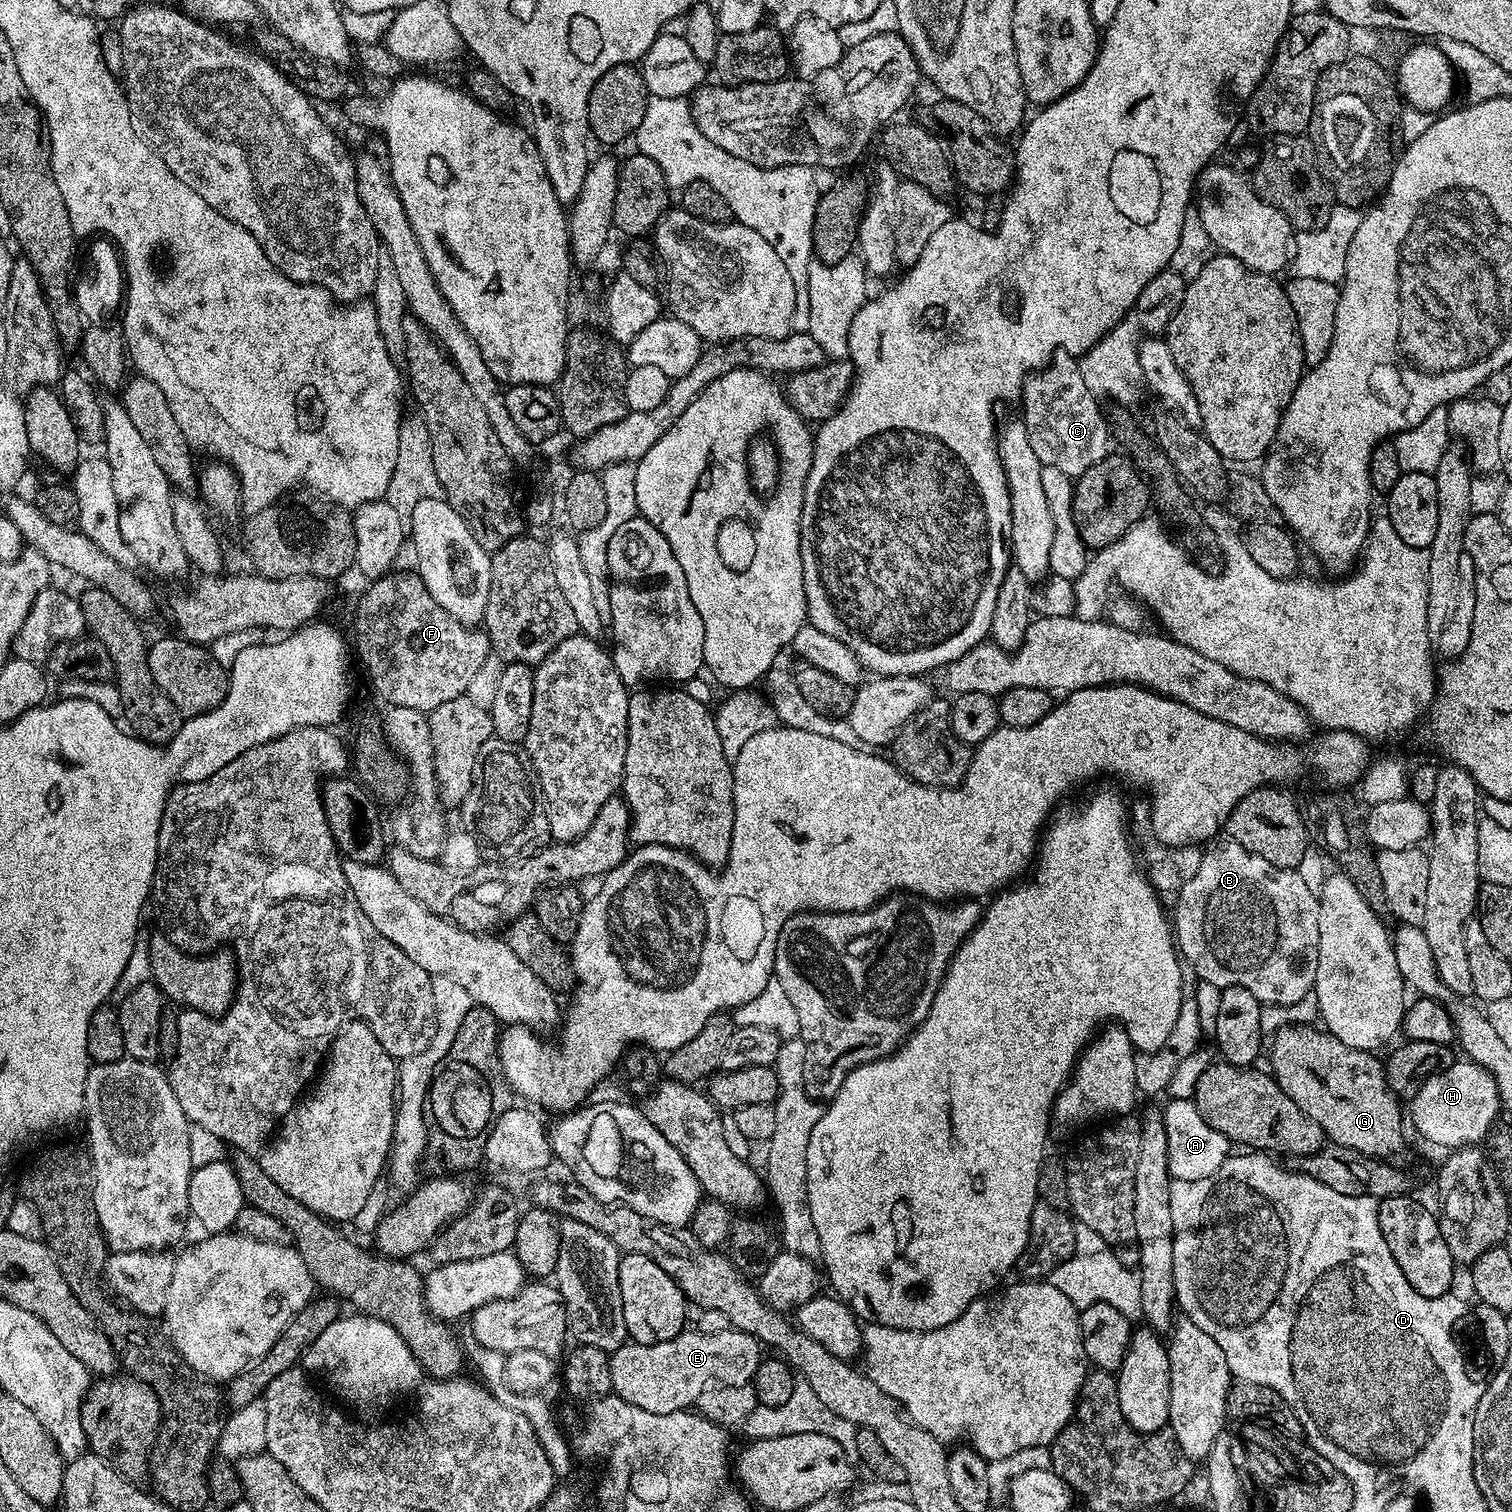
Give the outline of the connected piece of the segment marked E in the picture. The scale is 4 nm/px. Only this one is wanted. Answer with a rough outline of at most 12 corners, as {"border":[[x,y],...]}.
{"border":[[679,1332],[625,1342],[612,1392],[650,1414],[691,1409],[702,1390],[751,1384],[755,1336]]}

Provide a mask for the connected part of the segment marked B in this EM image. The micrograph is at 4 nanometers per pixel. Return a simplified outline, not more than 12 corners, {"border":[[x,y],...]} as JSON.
{"border":[[1227,838],[1175,897],[1181,957],[1264,1006],[1318,974],[1317,893]]}

